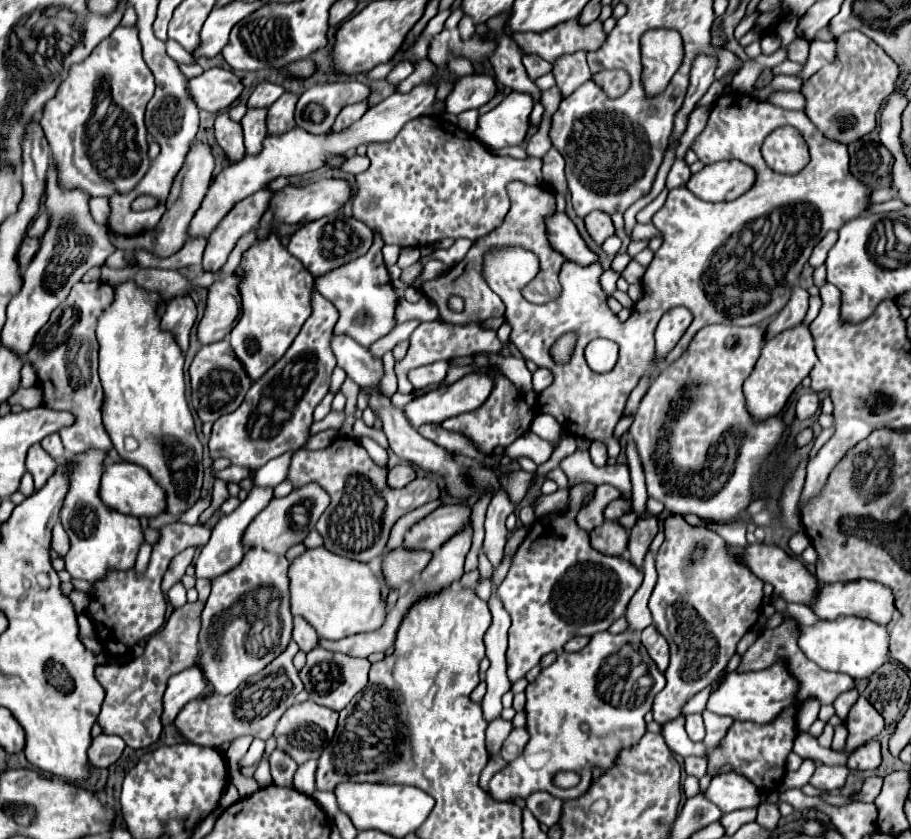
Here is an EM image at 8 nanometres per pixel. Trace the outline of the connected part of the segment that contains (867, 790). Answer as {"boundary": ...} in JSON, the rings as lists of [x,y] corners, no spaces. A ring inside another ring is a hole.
{"boundary":[[[870,776],[870,778],[864,780],[864,784],[862,784],[859,793],[856,796],[851,796],[850,799],[852,802],[873,803],[874,798],[880,792],[880,788],[882,788],[882,778],[880,776]]]}

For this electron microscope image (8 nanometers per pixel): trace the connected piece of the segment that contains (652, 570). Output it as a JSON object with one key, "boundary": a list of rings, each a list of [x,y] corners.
{"boundary":[[[646,554],[644,560],[644,582],[638,588],[638,592],[632,596],[628,610],[626,610],[626,618],[630,620],[630,628],[634,628],[636,632],[642,632],[646,626],[652,624],[652,612],[648,608],[648,600],[650,594],[654,590],[656,584],[656,566],[654,566],[654,556]]]}

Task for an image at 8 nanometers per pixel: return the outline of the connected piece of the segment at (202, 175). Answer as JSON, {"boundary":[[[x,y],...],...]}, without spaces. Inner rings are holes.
{"boundary":[[[194,142],[188,156],[186,156],[186,162],[182,166],[182,170],[176,174],[174,178],[174,184],[172,184],[172,190],[170,190],[170,196],[166,200],[166,212],[162,216],[162,220],[158,222],[156,228],[144,232],[144,234],[138,234],[138,236],[132,236],[132,238],[122,238],[108,231],[108,237],[111,243],[116,248],[126,248],[126,250],[132,250],[132,248],[146,248],[158,256],[172,256],[174,252],[178,252],[186,238],[188,238],[188,228],[190,228],[190,222],[194,218],[194,212],[198,210],[198,206],[202,204],[204,196],[206,196],[206,190],[210,186],[210,180],[212,180],[212,170],[214,170],[214,156],[212,156],[212,150],[208,144],[204,142]]]}

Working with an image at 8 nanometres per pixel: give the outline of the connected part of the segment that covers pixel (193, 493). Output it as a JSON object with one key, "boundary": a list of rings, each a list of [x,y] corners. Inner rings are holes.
{"boundary":[[[126,280],[114,288],[114,304],[98,312],[96,316],[96,338],[100,344],[100,380],[104,388],[102,420],[110,432],[112,444],[118,454],[134,464],[144,466],[168,494],[168,512],[182,514],[196,504],[202,490],[202,444],[194,430],[194,418],[184,396],[184,354],[172,332],[160,328],[158,308],[162,296],[156,290],[138,286],[134,280]],[[132,436],[138,440],[138,448],[128,452],[124,440]]]}

